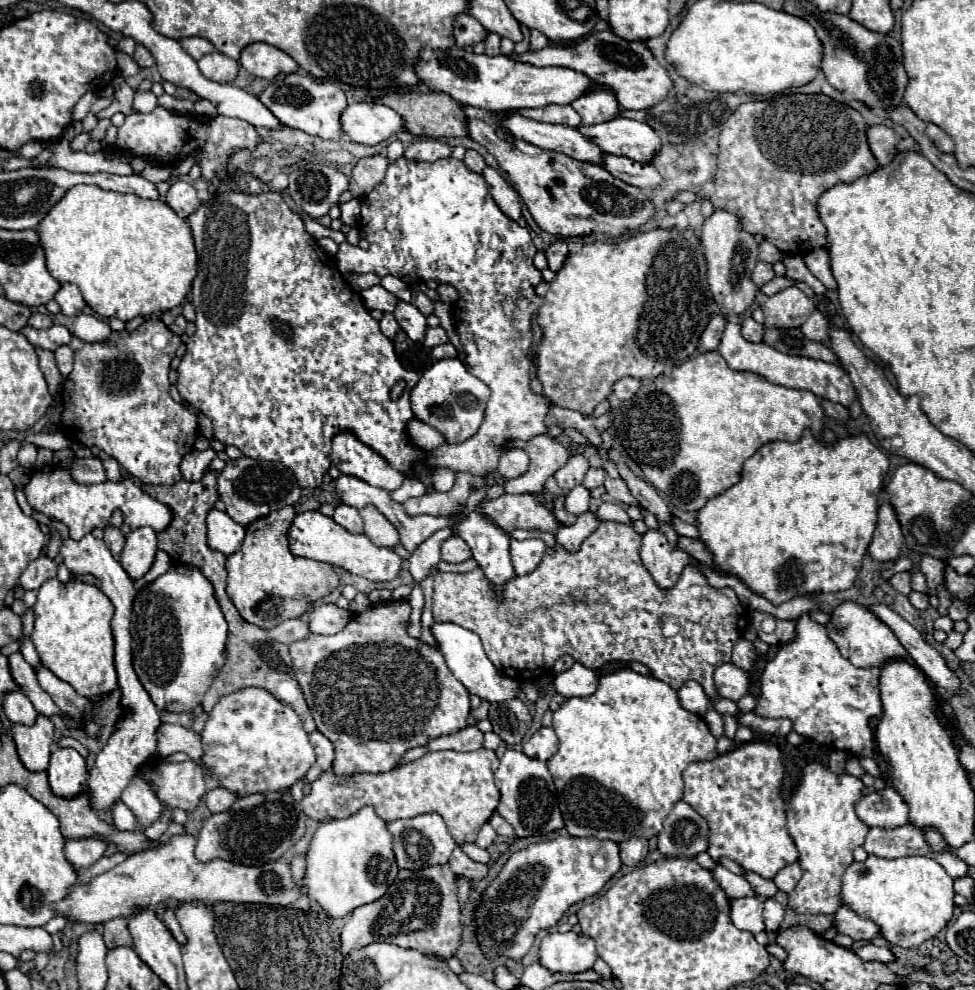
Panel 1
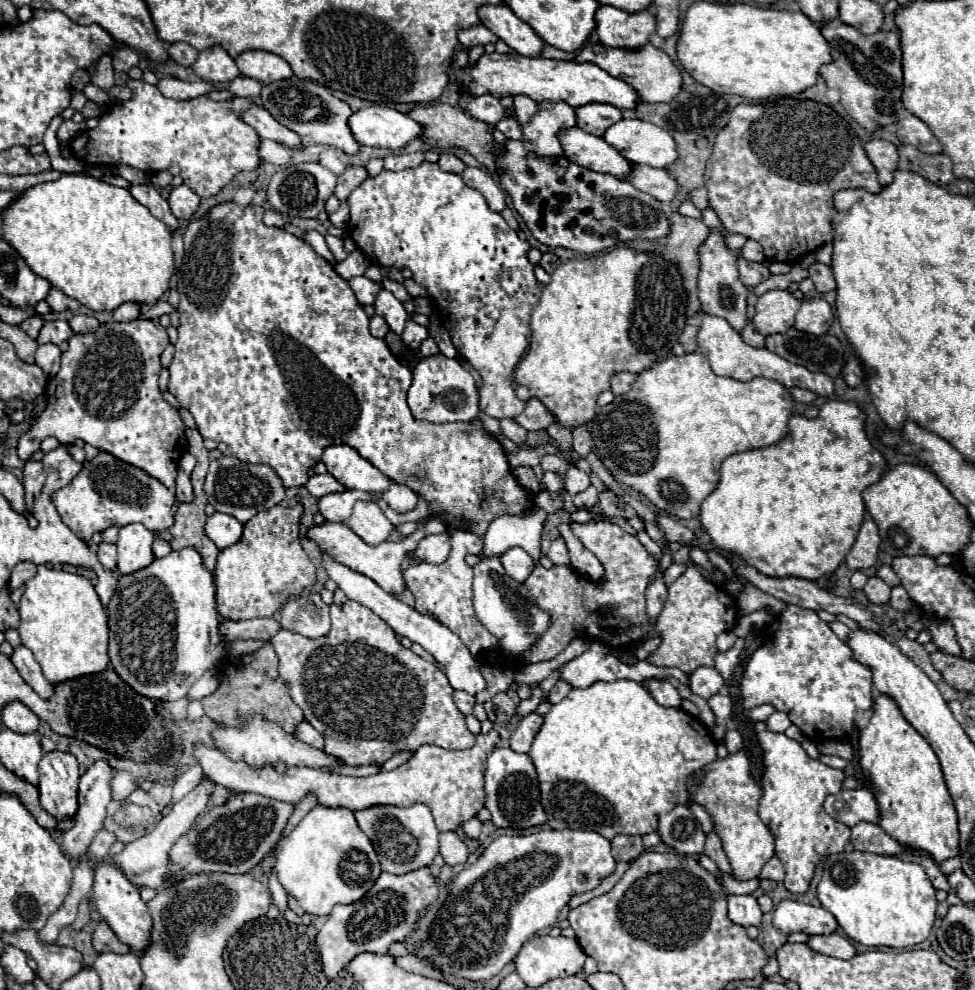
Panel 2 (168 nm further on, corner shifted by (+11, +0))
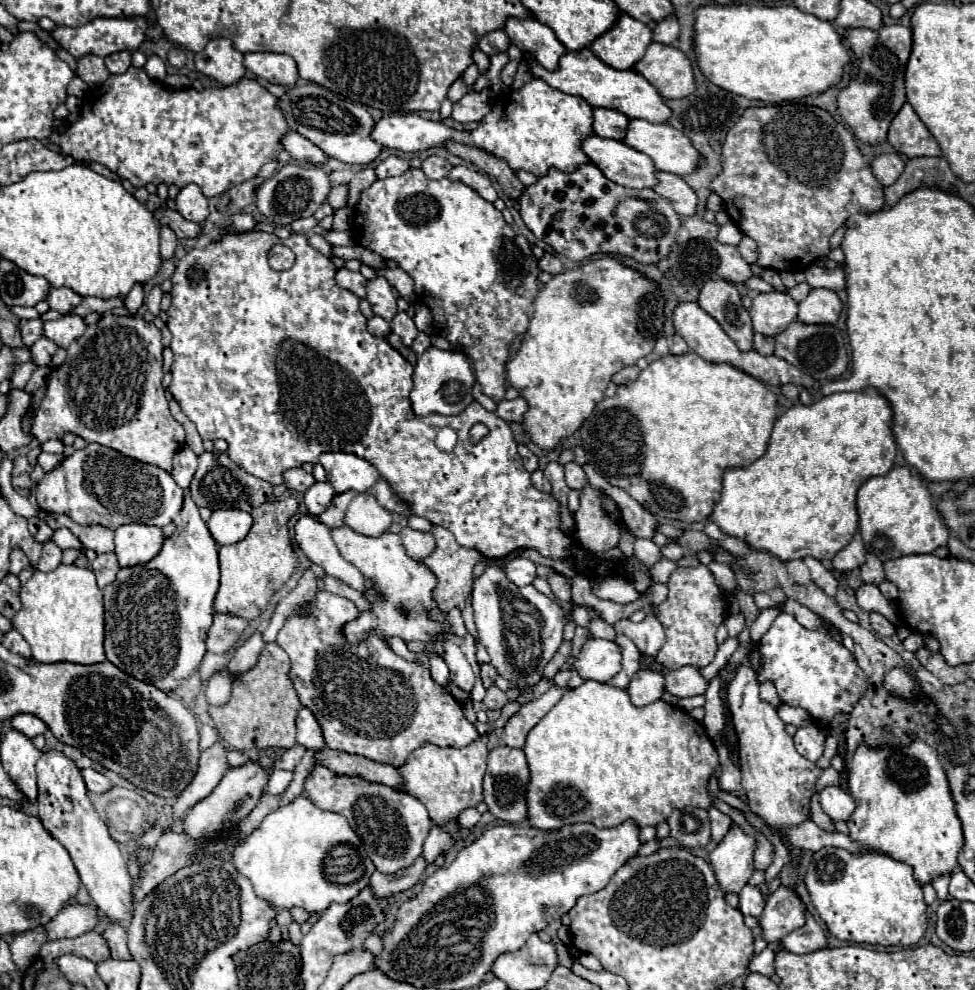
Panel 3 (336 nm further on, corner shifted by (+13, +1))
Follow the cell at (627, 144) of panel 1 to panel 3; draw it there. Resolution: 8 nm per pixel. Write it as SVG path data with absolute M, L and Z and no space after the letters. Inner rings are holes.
M631 120L629 132L623 142L629 144L631 148L637 148L639 152L645 152L657 164L657 170L663 170L663 172L685 176L699 166L699 158L701 158L699 150L693 146L689 136L685 136L683 132L675 130L669 124L651 124L647 120Z

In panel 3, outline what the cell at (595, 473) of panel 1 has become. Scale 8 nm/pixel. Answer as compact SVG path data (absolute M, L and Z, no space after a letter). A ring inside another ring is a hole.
M575 462L565 464L565 482L567 482L569 488L573 488L573 490L581 490L583 484L587 482L583 468L581 468L579 464L575 464Z

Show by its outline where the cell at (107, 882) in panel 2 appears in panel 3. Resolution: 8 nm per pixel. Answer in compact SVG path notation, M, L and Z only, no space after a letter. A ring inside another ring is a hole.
M43 752L35 766L38 785L38 817L45 828L67 848L81 882L89 890L93 904L111 920L129 920L133 916L131 904L131 876L127 860L117 842L111 838L107 824L97 814L89 790L85 788L79 768L63 752Z

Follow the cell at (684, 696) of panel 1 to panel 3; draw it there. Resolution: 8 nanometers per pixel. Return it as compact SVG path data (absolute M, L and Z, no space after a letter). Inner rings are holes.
M639 670L631 678L627 686L627 694L631 698L631 704L637 708L657 702L663 694L663 676L653 670Z

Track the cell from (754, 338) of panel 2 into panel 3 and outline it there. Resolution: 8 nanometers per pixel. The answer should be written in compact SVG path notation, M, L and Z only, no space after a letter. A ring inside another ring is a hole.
M755 334L755 350L763 356L771 356L773 350L775 350L775 340L761 336L761 334Z

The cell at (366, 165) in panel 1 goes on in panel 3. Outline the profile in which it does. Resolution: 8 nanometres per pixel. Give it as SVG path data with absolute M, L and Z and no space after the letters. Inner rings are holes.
M341 184L341 186L333 186L331 192L329 192L327 202L331 204L333 210L345 208L345 206L347 206L347 186L345 186L345 184Z

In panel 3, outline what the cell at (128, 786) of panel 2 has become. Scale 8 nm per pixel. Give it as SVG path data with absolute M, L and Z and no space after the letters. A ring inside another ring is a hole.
M85 768L81 774L83 774L85 784L87 784L87 790L91 794L103 794L103 792L107 792L111 788L109 778L105 778L101 772L97 772L93 768Z

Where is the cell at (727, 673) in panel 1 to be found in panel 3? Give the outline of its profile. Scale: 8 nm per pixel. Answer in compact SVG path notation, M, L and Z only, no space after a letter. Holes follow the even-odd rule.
M683 666L679 670L665 674L665 692L677 698L705 694L705 690L707 690L707 680L693 666Z

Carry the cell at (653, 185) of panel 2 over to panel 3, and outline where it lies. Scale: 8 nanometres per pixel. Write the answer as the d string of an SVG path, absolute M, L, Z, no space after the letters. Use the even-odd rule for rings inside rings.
M661 172L661 184L653 188L659 196L665 196L675 208L679 216L695 216L697 214L697 194L687 186L687 182L681 176Z

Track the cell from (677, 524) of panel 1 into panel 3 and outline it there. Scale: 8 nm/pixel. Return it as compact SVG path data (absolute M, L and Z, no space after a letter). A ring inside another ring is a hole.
M759 592L759 594L753 594L753 598L755 598L755 604L757 604L757 608L759 610L765 610L765 608L777 608L777 606L781 606L781 602L775 602L769 594L765 594L765 592Z

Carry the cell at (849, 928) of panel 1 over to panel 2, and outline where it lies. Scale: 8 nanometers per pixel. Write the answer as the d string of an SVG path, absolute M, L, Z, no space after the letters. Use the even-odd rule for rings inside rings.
M781 901L773 911L773 925L783 933L803 931L807 935L831 935L839 929L837 919L827 909L799 901Z

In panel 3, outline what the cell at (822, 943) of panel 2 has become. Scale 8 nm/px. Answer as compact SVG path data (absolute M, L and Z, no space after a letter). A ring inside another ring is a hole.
M811 914L805 916L805 924L793 932L789 932L787 936L783 936L777 944L777 950L787 950L791 954L807 954L807 952L815 952L819 948L827 946L825 940L825 930L815 922L815 918Z

